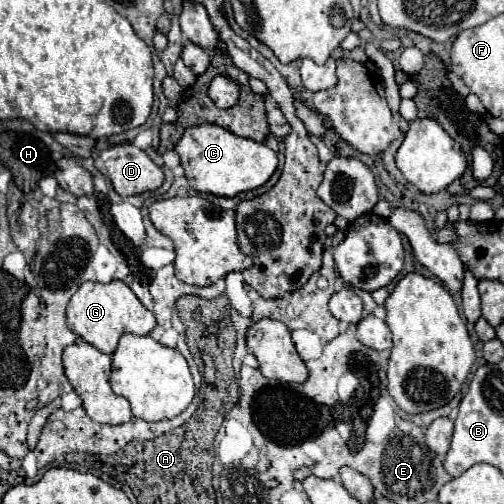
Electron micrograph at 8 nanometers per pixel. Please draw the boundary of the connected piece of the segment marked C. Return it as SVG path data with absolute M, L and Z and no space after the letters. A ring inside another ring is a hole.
M211 123L189 127L175 145L175 151L181 157L189 185L199 193L213 193L219 197L235 197L237 193L257 189L277 169L277 153L267 147L267 143L237 137L231 131Z

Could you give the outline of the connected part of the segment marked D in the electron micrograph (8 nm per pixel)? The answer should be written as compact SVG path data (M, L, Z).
M115 145L99 151L95 167L111 179L121 197L153 191L163 183L163 171L135 145Z

